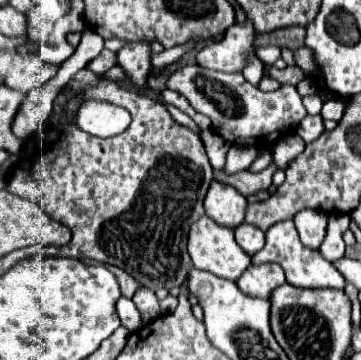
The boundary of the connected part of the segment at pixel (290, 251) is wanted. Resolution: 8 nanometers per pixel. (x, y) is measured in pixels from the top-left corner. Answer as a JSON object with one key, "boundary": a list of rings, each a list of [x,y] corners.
{"boundary":[[[281,221],[281,223],[275,223],[273,227],[269,227],[265,247],[259,253],[255,253],[251,257],[251,261],[257,265],[261,265],[261,263],[281,265],[287,281],[295,287],[301,287],[301,289],[325,289],[325,287],[341,289],[341,291],[345,289],[345,277],[329,261],[325,261],[319,251],[311,251],[301,245],[293,221]]]}

